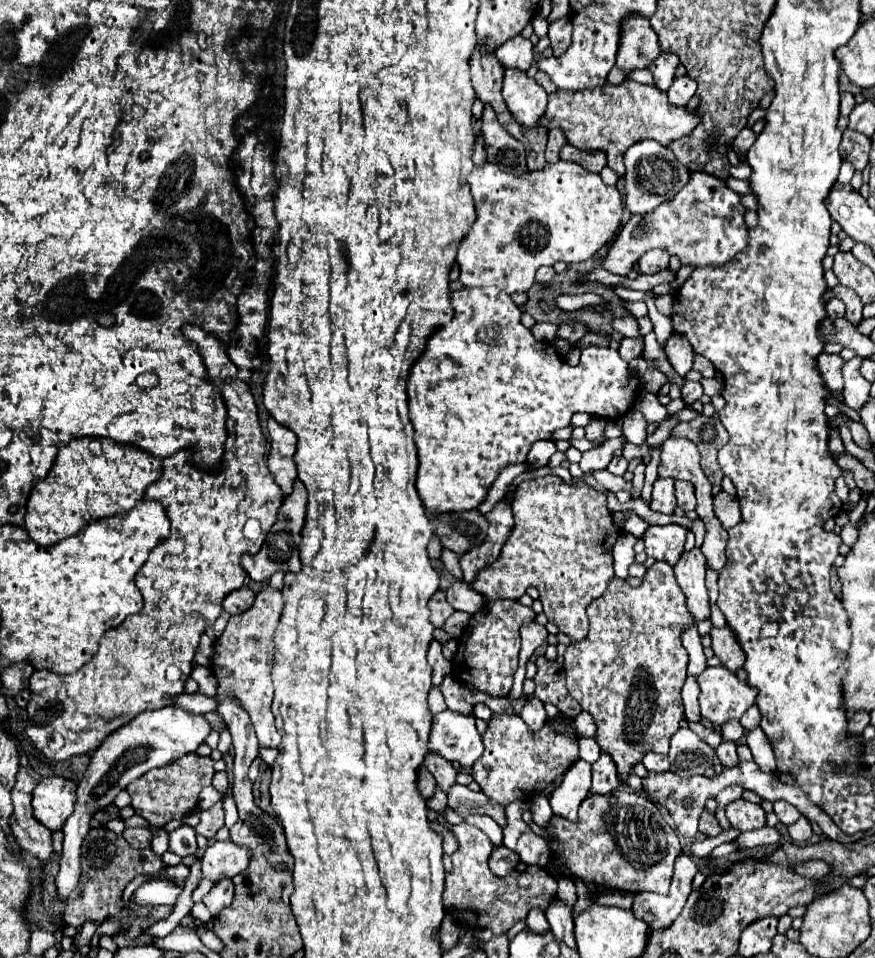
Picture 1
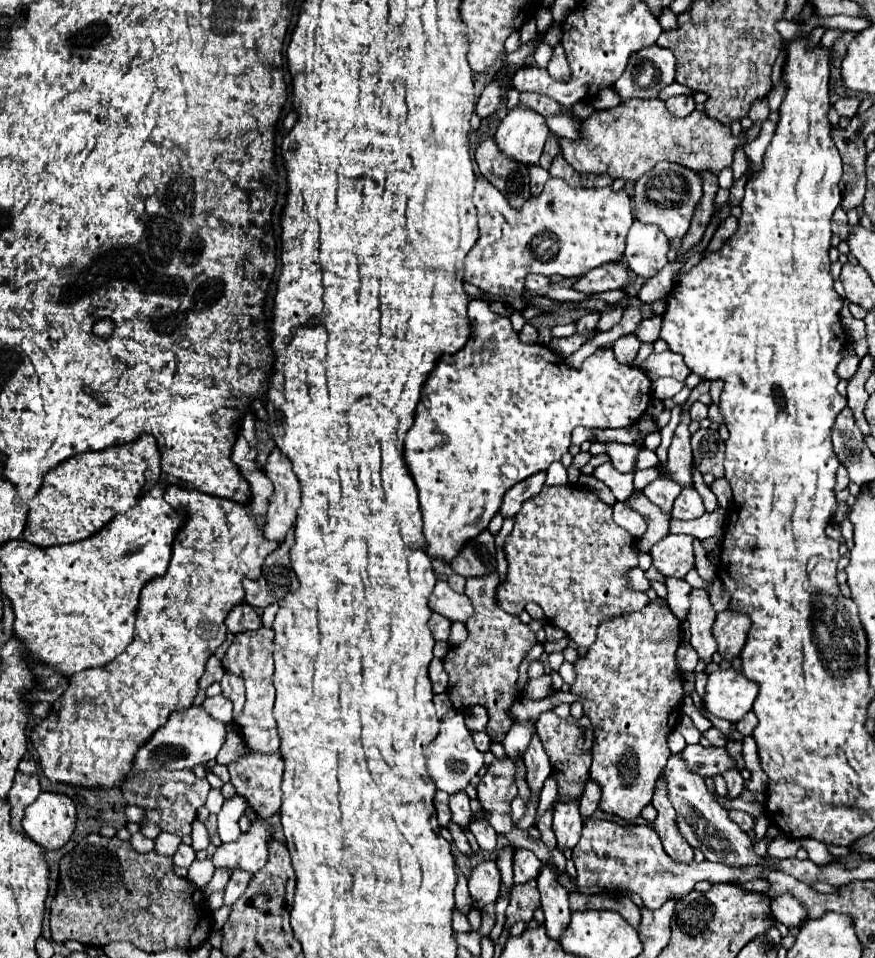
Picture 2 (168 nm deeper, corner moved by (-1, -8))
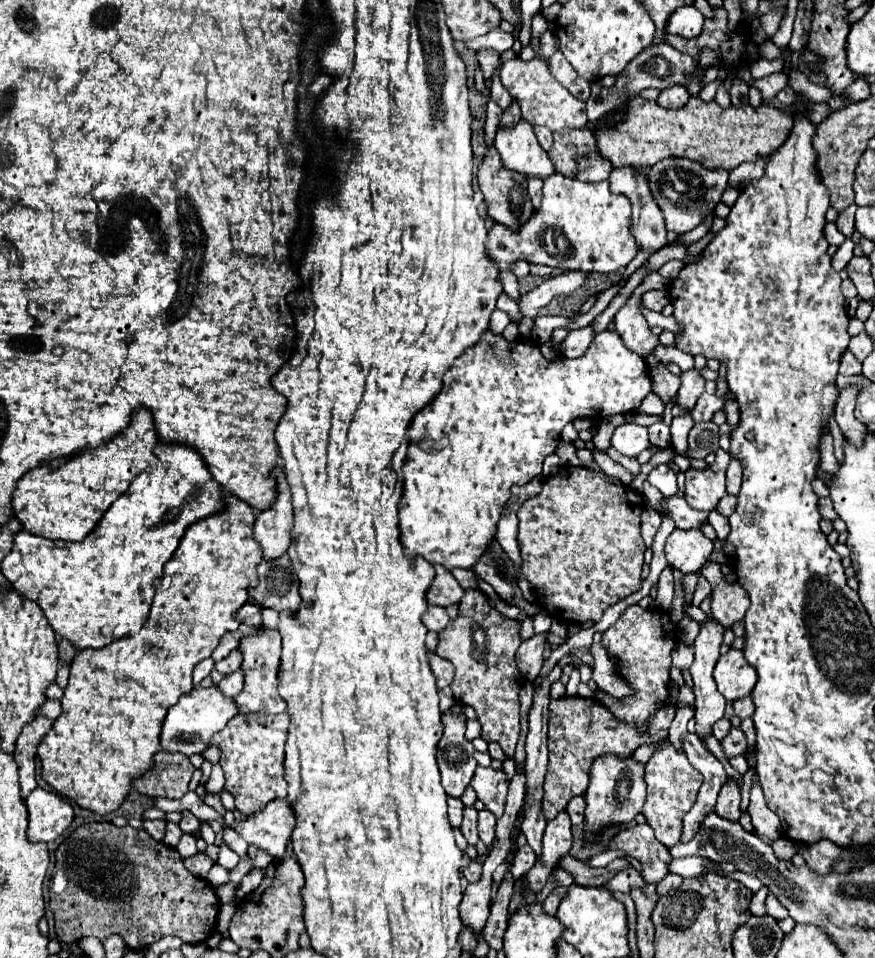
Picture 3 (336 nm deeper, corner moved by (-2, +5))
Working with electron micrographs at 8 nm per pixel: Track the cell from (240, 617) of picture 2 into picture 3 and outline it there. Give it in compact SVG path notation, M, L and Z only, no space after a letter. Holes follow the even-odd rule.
M246 602L238 614L234 614L234 618L240 622L240 624L248 624L248 626L254 626L258 628L262 624L262 616L260 616L260 606L258 604L252 604L252 602Z

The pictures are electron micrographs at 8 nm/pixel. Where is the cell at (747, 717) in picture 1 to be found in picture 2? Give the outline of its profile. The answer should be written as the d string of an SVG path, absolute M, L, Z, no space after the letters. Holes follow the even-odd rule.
M749 711L741 721L735 723L735 727L737 727L737 731L739 731L741 735L751 735L753 729L755 729L755 725L757 725L757 717L755 717L751 711Z

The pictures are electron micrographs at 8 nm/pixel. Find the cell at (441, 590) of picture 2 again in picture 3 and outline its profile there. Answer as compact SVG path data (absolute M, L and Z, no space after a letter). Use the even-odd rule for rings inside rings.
M434 566L436 568L436 578L428 590L428 602L436 604L436 606L452 606L452 604L460 604L462 596L464 596L464 588L456 582L456 578L450 574L450 570L442 568L442 566Z

